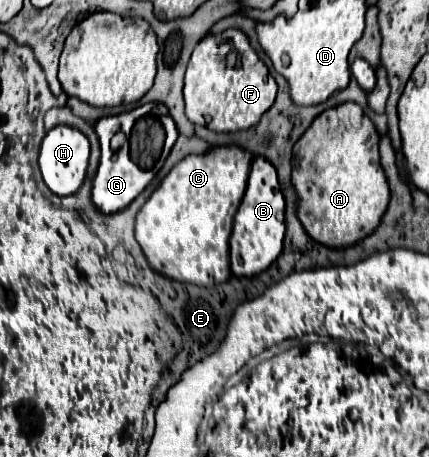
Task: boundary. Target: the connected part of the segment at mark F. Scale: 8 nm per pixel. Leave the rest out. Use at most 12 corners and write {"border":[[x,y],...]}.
{"border":[[244,33],[206,35],[188,63],[186,115],[248,129],[276,83]]}

